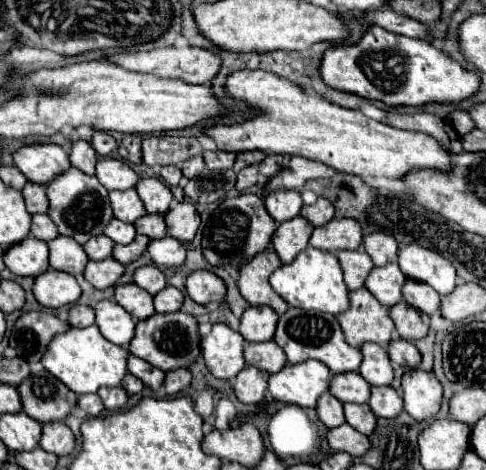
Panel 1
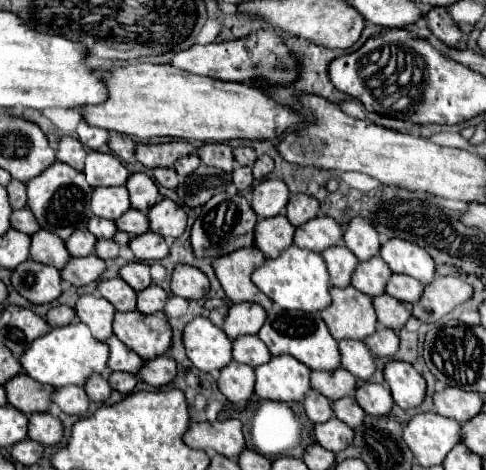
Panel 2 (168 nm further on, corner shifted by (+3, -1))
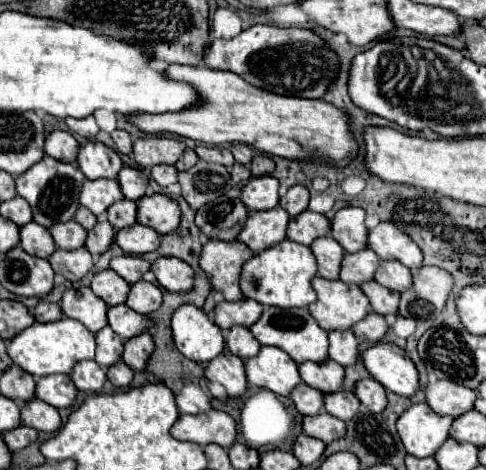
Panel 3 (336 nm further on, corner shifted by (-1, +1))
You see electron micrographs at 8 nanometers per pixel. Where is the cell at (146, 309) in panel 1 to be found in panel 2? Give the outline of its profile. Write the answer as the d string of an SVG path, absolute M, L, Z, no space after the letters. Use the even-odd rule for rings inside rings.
M112 278L112 280L102 280L98 284L98 292L118 310L118 312L130 312L136 310L136 292L122 282L122 278Z

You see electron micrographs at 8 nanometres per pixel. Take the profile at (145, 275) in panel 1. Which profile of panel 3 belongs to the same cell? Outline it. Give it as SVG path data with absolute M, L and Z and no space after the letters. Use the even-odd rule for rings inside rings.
M116 256L110 260L110 268L120 274L128 284L136 282L142 278L144 272L150 270L150 262L138 258L138 256Z

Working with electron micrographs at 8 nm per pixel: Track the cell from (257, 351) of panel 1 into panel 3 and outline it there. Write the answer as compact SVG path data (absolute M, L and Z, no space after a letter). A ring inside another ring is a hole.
M232 326L226 332L226 338L224 340L226 340L226 348L232 354L240 356L242 360L246 360L248 356L256 356L258 354L258 348L260 348L258 340L254 340L254 336L250 336L248 328L244 328L244 326Z

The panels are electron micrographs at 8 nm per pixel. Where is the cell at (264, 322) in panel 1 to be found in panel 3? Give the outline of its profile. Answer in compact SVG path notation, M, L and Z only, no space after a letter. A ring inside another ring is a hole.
M236 300L236 302L218 302L214 308L214 324L220 330L228 330L232 326L246 326L254 324L262 314L262 304L254 300Z

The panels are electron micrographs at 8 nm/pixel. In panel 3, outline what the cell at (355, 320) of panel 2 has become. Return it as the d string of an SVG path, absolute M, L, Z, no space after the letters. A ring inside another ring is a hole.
M316 276L312 280L312 288L318 298L308 306L308 310L324 330L350 330L352 324L370 312L366 294L356 284Z

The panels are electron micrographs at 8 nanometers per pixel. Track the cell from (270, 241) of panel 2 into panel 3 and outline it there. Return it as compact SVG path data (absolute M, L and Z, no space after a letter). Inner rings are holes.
M276 206L266 212L250 212L238 240L244 242L254 254L270 248L270 244L278 244L286 238L286 222L290 216L284 208Z

